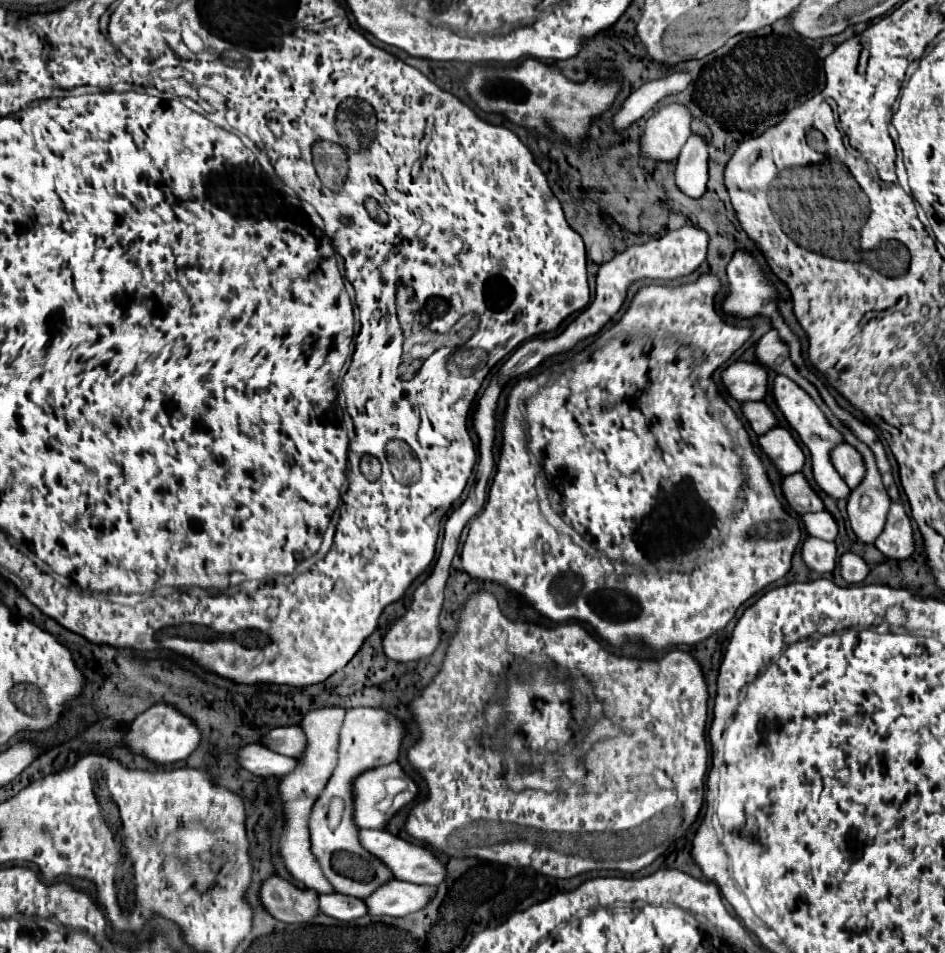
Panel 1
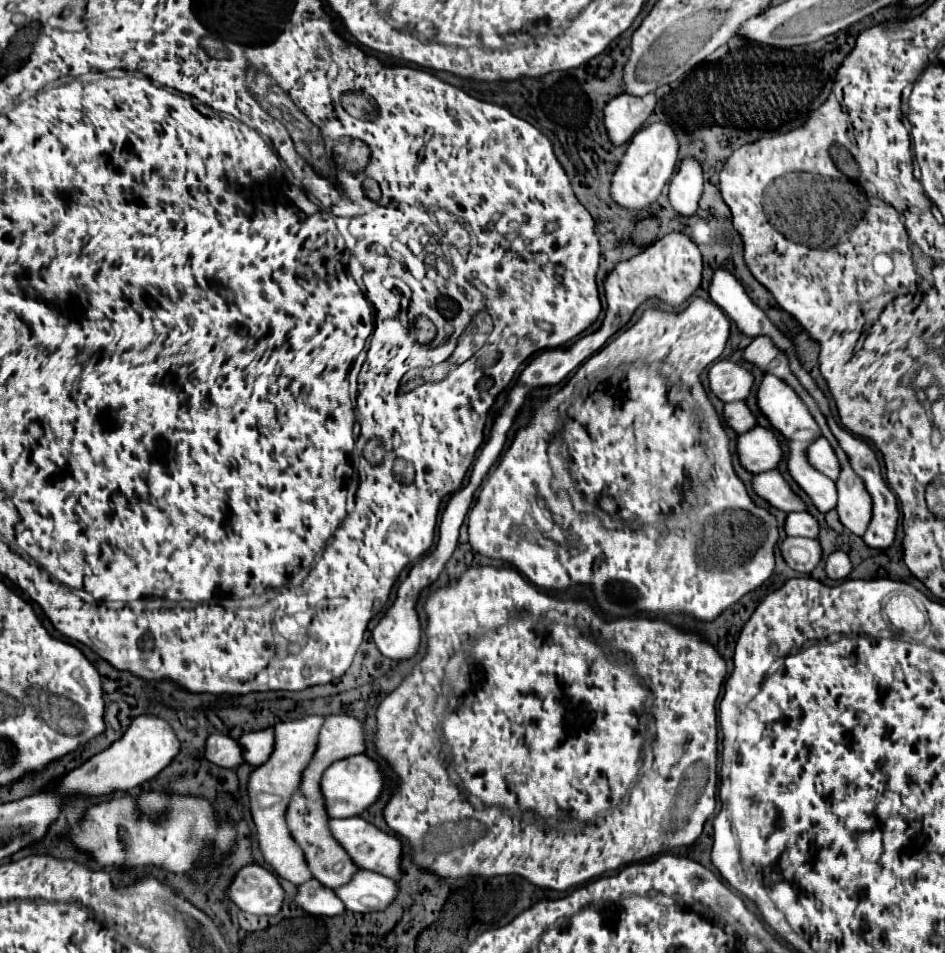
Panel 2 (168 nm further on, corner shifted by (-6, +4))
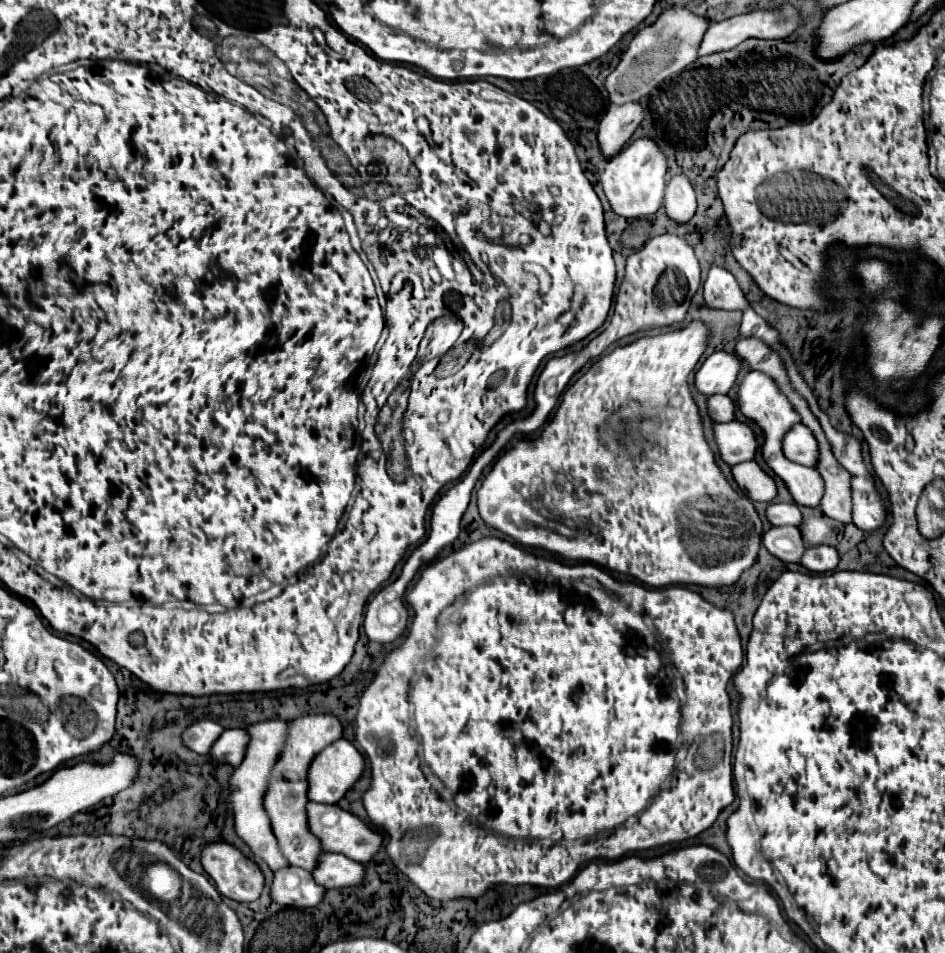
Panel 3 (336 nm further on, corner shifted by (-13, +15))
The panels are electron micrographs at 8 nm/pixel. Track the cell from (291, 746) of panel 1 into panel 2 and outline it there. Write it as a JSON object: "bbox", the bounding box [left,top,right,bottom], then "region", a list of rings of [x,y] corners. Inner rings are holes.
{"bbox":[239,728,275,766],"region":[[[265,728],[259,732],[249,732],[239,738],[241,748],[245,748],[245,760],[247,764],[261,766],[275,750],[275,730]]]}

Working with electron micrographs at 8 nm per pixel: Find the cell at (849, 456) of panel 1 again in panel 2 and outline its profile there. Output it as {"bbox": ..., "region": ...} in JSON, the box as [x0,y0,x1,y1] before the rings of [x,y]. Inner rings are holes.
{"bbox":[809,438,841,480],"region":[[[827,438],[815,440],[815,442],[809,446],[809,462],[811,462],[819,472],[825,472],[825,476],[829,476],[831,480],[837,480],[837,476],[839,476],[839,472],[841,472],[839,458],[837,458],[837,454],[835,454],[835,450],[831,448],[831,444],[829,444]]]}

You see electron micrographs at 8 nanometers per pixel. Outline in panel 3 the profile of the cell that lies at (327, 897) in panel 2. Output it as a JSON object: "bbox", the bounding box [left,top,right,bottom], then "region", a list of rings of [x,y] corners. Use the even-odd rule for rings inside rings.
{"bbox":[270,867,324,909],"region":[[[282,867],[274,873],[270,885],[270,899],[278,905],[308,909],[316,907],[322,901],[324,889],[312,881],[310,871],[296,867]]]}

